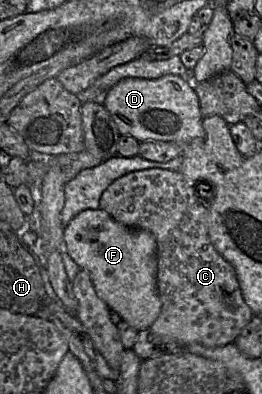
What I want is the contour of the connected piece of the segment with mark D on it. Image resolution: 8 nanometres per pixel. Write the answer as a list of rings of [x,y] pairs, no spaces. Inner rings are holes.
[[[176,75],[153,80],[122,79],[108,91],[103,105],[119,134],[131,136],[138,142],[165,141],[187,145],[203,134],[203,117],[193,83]]]

